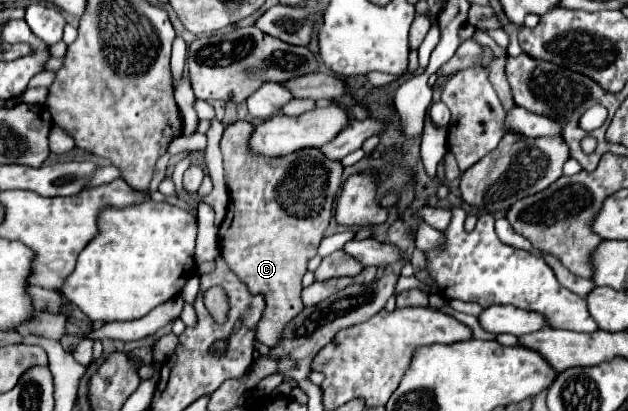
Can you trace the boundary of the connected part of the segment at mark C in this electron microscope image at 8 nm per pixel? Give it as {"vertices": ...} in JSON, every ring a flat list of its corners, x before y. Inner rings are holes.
{"vertices":[[239,120,221,138,229,210,219,228,219,250,229,268,253,294,265,294,267,306,257,324,257,340,275,348,285,326,305,308,301,302,301,280,333,216,343,164,325,158,317,148,303,148,279,158,253,154,249,152,253,128,251,122]]}

